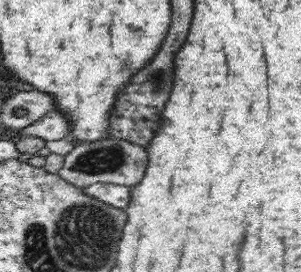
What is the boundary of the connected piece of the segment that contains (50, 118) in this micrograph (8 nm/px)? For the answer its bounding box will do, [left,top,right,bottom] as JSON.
[16,110,70,142]

